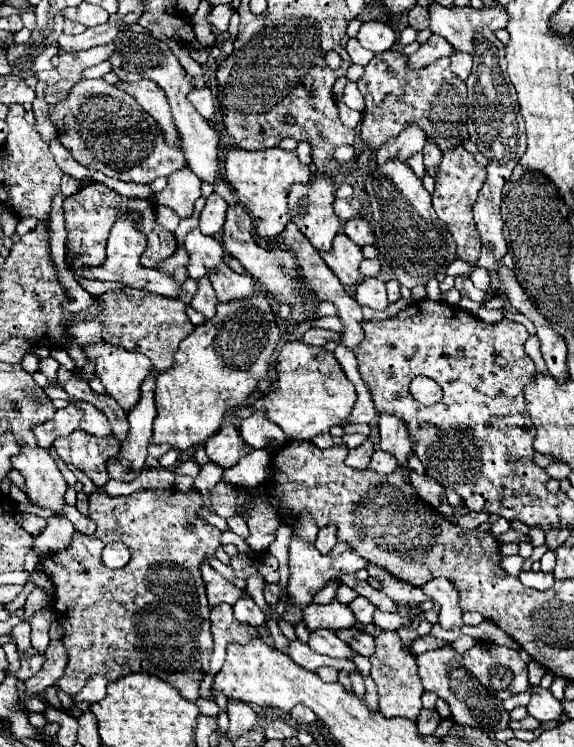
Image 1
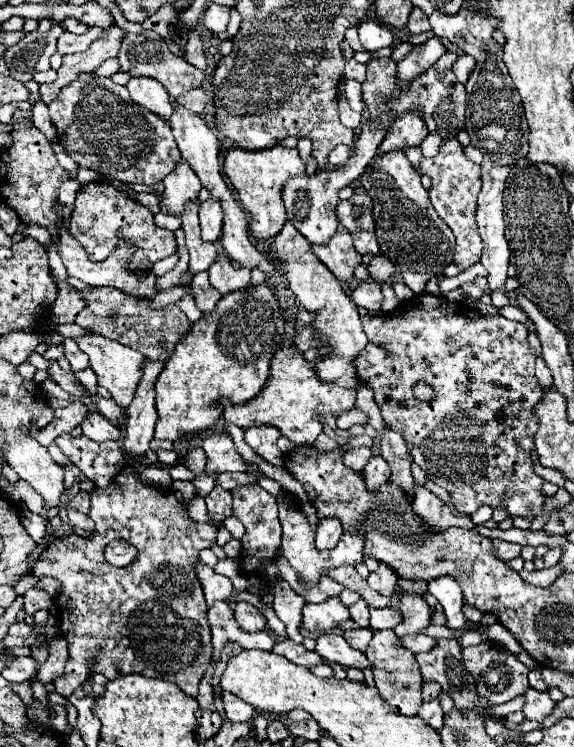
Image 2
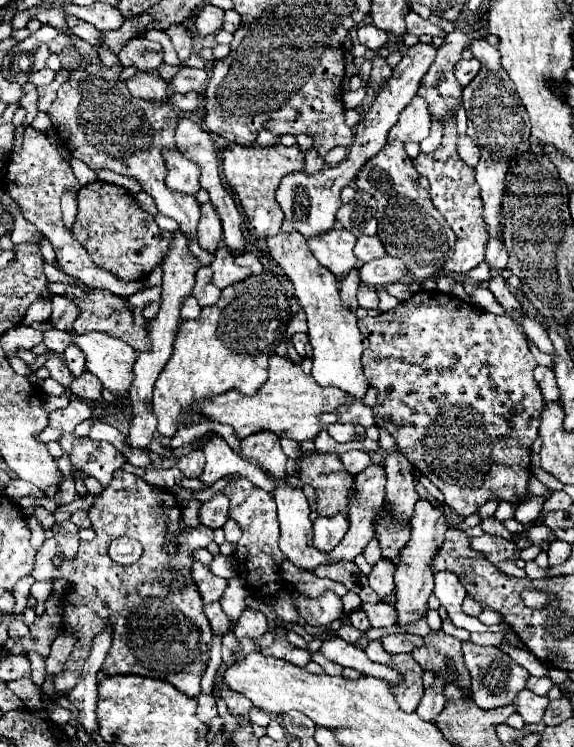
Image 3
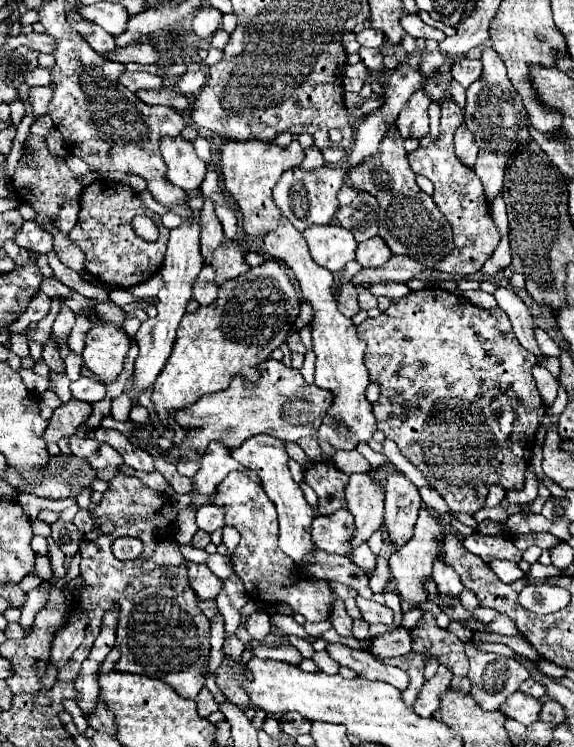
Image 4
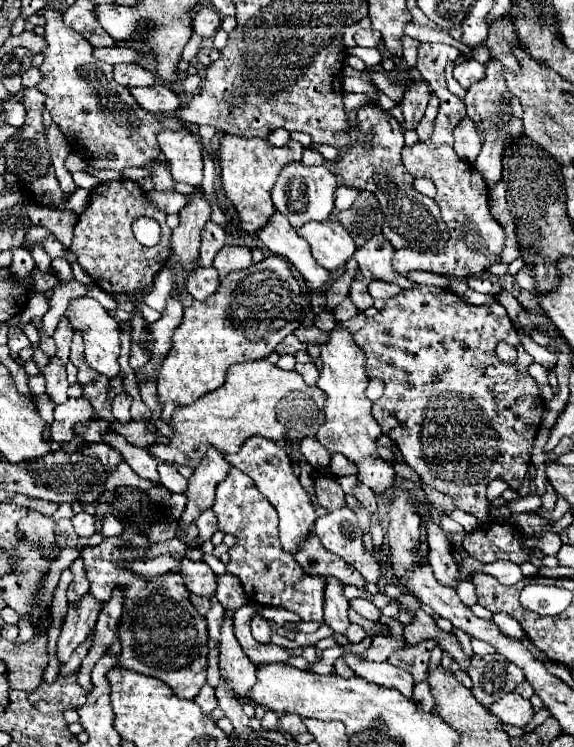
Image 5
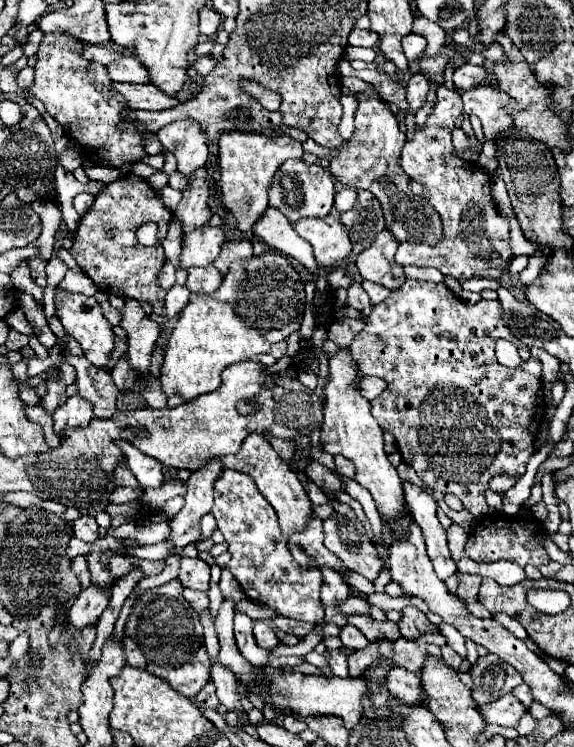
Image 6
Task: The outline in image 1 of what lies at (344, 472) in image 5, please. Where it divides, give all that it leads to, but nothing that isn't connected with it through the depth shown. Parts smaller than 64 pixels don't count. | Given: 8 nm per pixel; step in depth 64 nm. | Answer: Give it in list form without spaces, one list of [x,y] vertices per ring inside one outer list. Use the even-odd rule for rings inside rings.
[[[368,440],[368,442],[364,442],[362,446],[358,446],[358,448],[350,450],[344,462],[346,462],[348,466],[352,466],[352,468],[358,468],[358,470],[364,470],[364,468],[368,466],[368,462],[370,462],[372,454],[374,454],[374,444],[372,444],[370,440]]]

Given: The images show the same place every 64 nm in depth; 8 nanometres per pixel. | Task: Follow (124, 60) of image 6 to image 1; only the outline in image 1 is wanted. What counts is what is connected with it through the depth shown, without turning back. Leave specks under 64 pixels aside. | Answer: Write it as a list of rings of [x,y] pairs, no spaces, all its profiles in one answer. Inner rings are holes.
[[[138,80],[138,82],[117,82],[115,86],[132,94],[132,98],[160,124],[166,142],[172,146],[180,146],[180,138],[170,114],[170,104],[164,90],[152,80]]]

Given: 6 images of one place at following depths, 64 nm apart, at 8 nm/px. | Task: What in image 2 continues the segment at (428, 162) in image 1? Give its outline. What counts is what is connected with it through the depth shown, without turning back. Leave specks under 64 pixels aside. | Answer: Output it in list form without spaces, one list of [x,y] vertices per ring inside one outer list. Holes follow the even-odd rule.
[[[430,134],[422,144],[420,144],[420,150],[422,150],[422,154],[426,156],[426,158],[432,158],[432,156],[436,156],[438,154],[438,148],[440,148],[440,142],[442,142],[442,138],[438,138],[436,134]]]

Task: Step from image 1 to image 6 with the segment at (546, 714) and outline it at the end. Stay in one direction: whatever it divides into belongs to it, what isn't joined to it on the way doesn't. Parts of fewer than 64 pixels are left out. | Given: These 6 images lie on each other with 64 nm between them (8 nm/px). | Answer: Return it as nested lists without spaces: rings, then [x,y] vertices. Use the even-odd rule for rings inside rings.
[[[514,694],[502,696],[496,702],[476,706],[476,708],[480,708],[486,724],[500,724],[500,726],[512,726],[512,728],[518,726],[518,720],[522,718],[522,714],[526,714],[526,708],[520,704],[520,700]]]

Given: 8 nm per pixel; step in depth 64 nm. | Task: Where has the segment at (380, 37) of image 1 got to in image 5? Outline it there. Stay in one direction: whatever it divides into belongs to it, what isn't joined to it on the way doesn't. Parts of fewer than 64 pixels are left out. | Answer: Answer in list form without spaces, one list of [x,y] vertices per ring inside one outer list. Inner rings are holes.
[[[360,30],[354,34],[354,40],[358,46],[366,46],[366,48],[376,48],[380,44],[380,32],[376,30]]]

